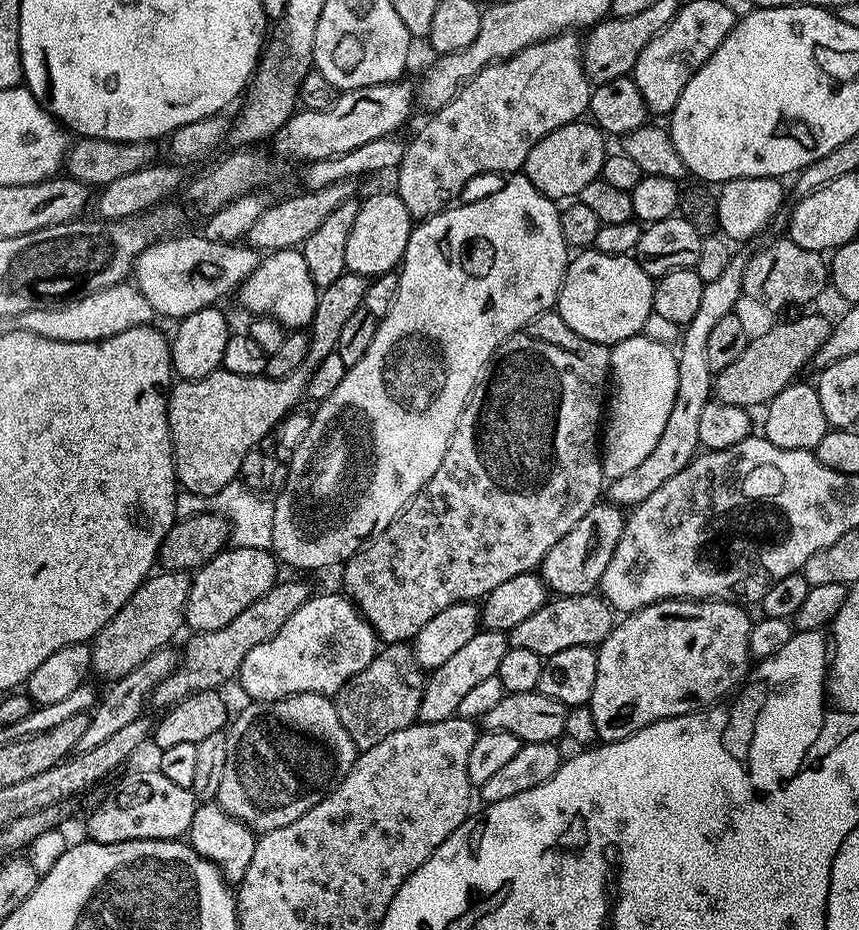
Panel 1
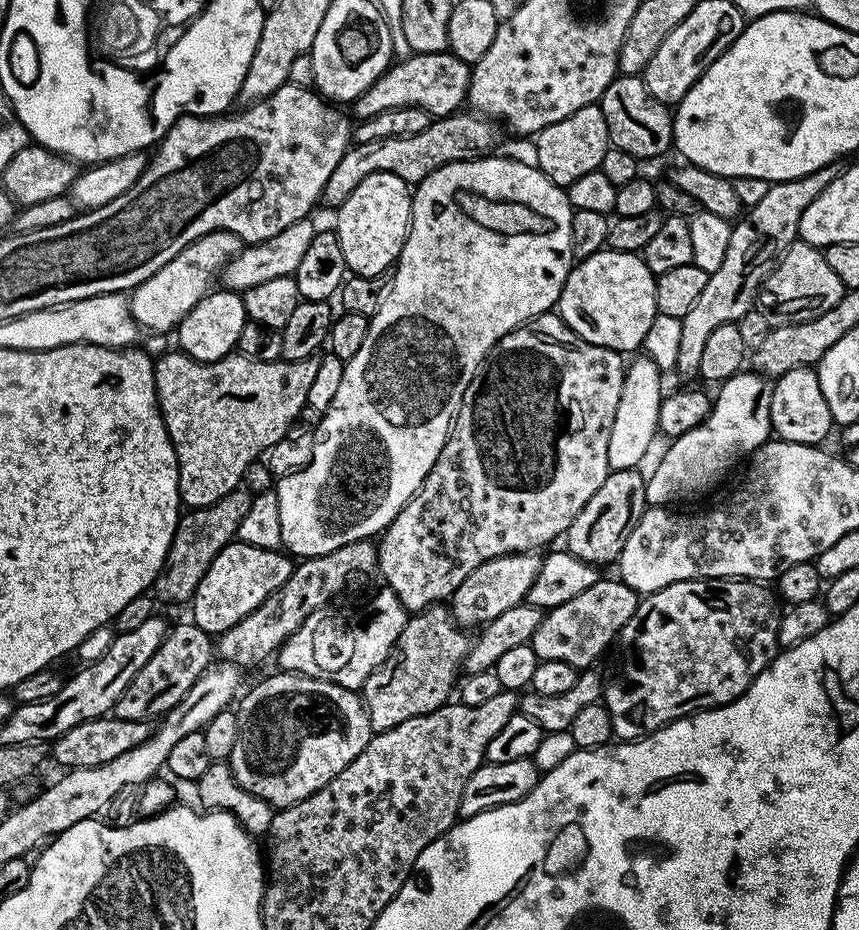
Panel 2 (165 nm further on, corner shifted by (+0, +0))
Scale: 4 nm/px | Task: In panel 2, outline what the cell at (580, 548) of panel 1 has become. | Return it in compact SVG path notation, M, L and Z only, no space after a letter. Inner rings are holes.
M617 468L609 471L606 482L598 486L594 498L582 506L582 510L574 518L566 533L567 551L577 556L583 564L603 566L619 561L622 546L626 546L626 538L638 526L644 509L648 504L646 498L646 476L636 468Z

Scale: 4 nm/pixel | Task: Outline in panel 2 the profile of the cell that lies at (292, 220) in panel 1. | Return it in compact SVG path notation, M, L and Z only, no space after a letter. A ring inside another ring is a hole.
M471 110L454 112L450 116L433 119L426 130L409 136L395 136L394 138L374 138L374 142L352 144L346 150L342 162L334 166L334 174L326 181L323 207L335 210L354 194L356 187L362 183L362 178L370 178L370 174L385 172L398 174L409 186L421 184L434 170L459 160L481 160L483 156L491 156L503 142L506 132L497 121L488 119Z

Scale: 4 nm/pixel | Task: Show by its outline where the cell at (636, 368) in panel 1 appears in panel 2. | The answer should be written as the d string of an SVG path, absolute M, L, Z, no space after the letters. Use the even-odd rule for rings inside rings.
M639 358L627 365L624 373L624 385L618 402L618 414L614 414L614 426L610 430L610 446L608 447L608 467L636 468L639 460L648 452L652 439L658 436L660 427L660 376L662 370L654 361Z

